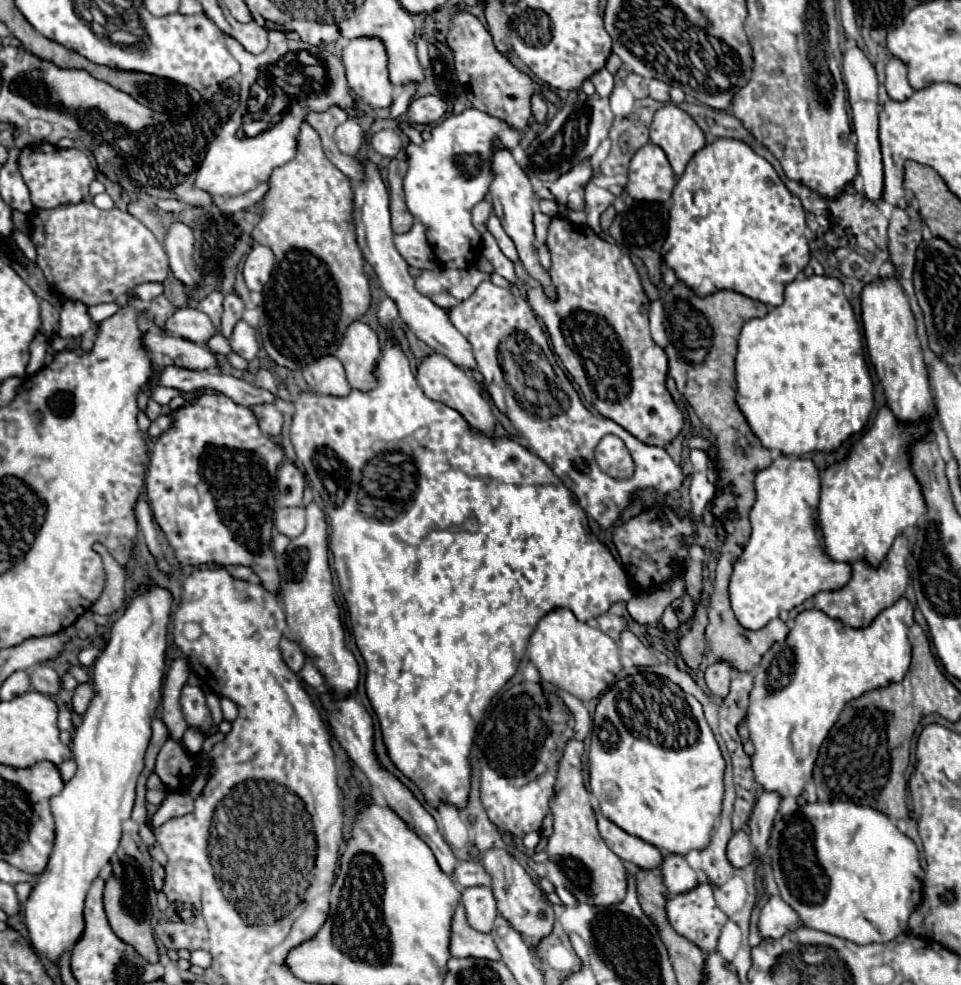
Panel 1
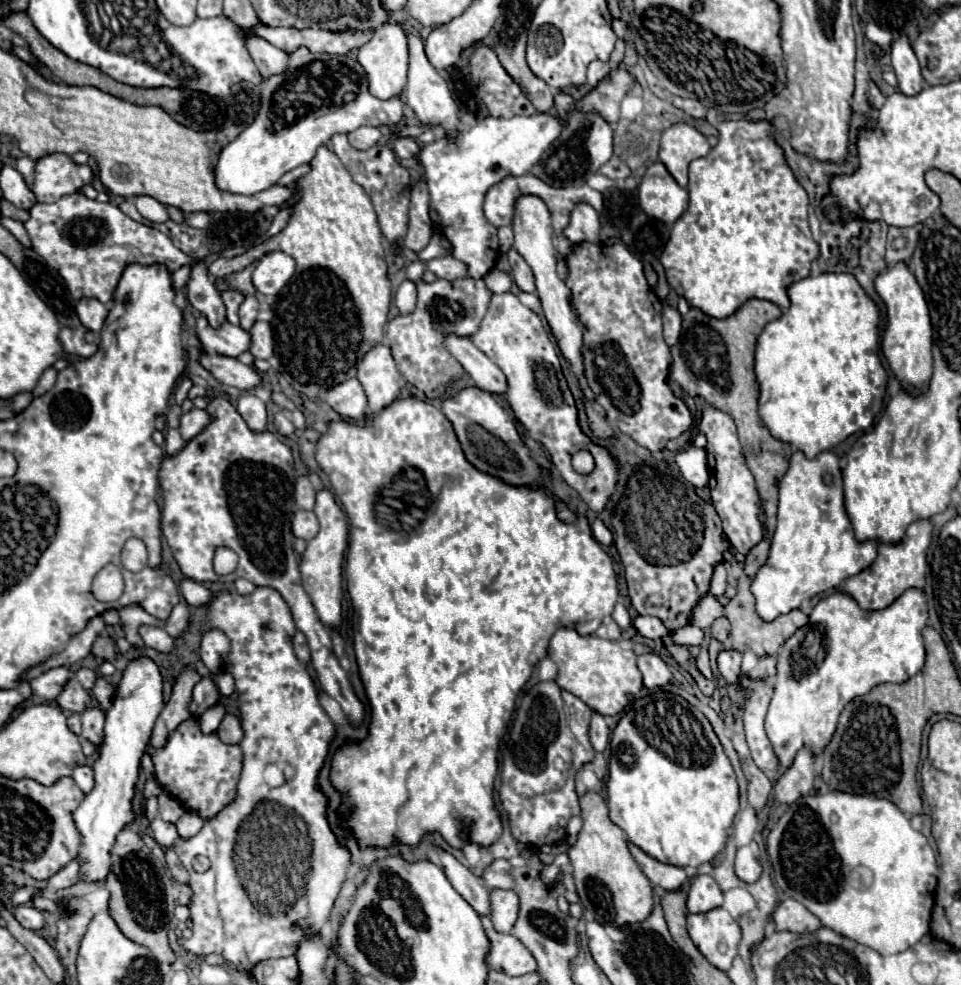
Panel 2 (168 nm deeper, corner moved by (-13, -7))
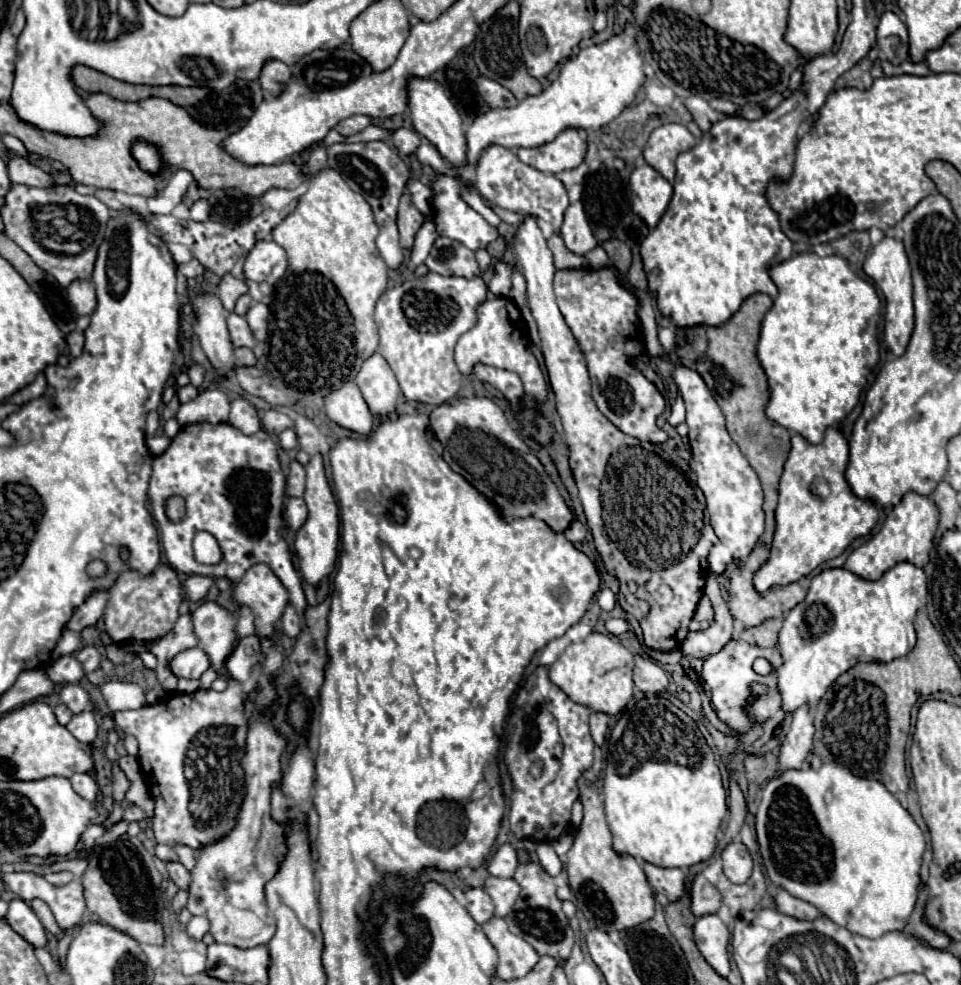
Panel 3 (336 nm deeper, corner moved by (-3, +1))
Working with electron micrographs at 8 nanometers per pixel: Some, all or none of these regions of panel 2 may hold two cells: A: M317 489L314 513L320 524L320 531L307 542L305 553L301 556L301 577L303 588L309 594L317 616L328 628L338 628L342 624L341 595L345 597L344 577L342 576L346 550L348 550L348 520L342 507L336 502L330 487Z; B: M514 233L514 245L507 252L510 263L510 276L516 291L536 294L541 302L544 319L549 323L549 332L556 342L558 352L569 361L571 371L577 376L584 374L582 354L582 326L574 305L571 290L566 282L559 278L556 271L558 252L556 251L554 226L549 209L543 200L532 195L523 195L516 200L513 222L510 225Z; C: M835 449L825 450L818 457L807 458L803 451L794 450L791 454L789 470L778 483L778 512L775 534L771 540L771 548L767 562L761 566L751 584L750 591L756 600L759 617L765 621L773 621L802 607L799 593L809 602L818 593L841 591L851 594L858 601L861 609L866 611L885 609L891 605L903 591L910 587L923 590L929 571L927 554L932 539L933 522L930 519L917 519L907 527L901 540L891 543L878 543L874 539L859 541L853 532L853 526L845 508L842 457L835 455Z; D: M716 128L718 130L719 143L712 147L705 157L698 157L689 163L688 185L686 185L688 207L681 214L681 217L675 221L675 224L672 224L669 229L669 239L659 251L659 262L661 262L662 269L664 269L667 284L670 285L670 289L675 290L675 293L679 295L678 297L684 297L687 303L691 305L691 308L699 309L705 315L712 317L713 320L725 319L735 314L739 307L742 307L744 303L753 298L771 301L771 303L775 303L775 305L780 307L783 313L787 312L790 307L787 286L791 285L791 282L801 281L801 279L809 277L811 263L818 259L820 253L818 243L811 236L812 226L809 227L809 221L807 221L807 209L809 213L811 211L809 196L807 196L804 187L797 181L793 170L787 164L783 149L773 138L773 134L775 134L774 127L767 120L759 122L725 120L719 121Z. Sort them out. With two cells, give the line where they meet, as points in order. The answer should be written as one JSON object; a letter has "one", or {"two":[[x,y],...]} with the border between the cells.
{"A":"one","B":{"two":[[512,247],[531,269],[536,293]]},"C":{"two":[[879,543],[875,558],[864,568],[848,576],[837,588]]},"D":"one"}

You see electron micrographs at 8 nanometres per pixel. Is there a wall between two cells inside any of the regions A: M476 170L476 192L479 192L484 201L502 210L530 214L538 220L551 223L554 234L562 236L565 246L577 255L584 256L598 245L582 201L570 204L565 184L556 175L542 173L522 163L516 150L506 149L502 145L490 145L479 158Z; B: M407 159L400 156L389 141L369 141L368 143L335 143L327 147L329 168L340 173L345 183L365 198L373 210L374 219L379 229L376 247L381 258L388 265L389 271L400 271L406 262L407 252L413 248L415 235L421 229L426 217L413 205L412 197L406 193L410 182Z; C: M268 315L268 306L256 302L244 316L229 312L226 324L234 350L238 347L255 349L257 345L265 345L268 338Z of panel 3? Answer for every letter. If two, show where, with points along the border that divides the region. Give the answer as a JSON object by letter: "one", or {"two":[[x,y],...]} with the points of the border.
{"A":{"two":[[569,203],[563,213],[560,227],[561,235]]},"B":{"two":[[404,190],[397,205],[396,224],[399,245],[407,251]]},"C":{"two":[[244,315],[252,337],[257,344]]}}

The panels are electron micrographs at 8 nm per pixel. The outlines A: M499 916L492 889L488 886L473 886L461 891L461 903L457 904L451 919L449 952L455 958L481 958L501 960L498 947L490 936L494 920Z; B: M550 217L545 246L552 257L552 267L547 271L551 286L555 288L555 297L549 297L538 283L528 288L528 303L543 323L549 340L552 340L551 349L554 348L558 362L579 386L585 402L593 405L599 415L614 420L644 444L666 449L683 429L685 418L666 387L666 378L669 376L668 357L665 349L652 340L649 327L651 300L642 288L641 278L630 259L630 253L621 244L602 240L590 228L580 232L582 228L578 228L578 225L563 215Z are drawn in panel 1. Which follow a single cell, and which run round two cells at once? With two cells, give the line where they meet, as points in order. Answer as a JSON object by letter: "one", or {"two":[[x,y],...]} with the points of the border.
{"A":{"two":[[462,903],[466,922],[477,931],[489,933]]},"B":"one"}

